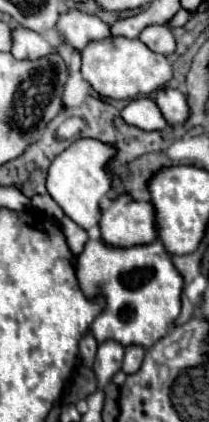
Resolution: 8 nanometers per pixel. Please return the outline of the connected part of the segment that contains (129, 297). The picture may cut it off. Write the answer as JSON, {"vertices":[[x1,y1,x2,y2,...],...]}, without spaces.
{"vertices":[[89,239,77,255,75,271,87,297,93,297,97,291,107,295,107,307,91,325,97,343,117,341,123,347,143,345,143,349,149,349,169,331,181,313,183,277,161,241,125,249,113,247,103,239]]}

